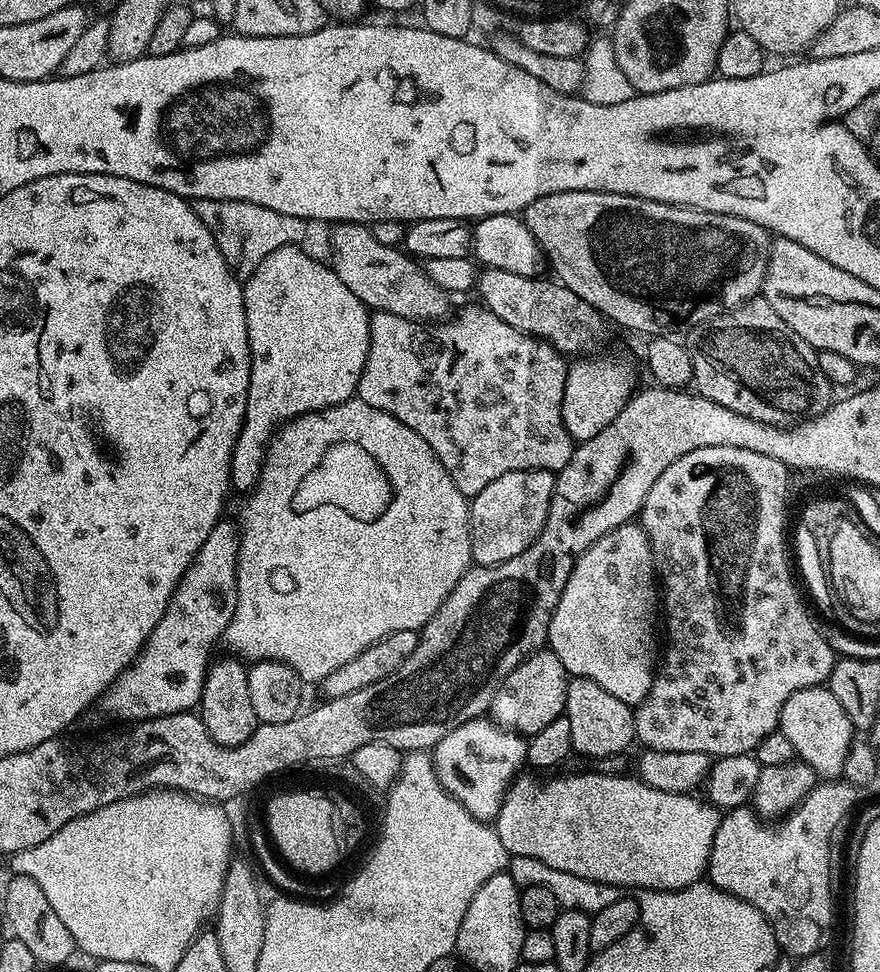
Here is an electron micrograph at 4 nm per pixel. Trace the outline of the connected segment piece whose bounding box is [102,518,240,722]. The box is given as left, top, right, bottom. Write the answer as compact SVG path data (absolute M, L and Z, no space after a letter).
M222 518L214 530L210 530L210 538L202 542L202 550L198 550L194 562L178 582L172 601L168 603L158 626L144 644L144 651L104 693L102 705L104 704L104 712L110 719L128 720L127 722L149 720L166 714L190 712L199 705L204 680L208 677L208 666L214 656L212 647L221 643L224 632L230 626L230 618L234 618L236 613L236 555L240 550L240 532L237 525L233 524L228 518Z

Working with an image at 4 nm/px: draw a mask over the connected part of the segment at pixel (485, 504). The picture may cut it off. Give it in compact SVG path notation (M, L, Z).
M511 472L494 478L486 490L471 497L468 509L473 565L495 569L510 558L518 558L538 538L548 517L552 493L556 490L556 476L551 472Z

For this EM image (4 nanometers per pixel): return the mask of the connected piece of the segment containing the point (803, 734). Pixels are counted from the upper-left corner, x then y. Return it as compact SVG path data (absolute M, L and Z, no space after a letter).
M826 686L807 688L790 694L782 706L778 731L790 738L796 756L816 771L817 777L836 778L843 773L847 754L854 739L854 729L846 710Z

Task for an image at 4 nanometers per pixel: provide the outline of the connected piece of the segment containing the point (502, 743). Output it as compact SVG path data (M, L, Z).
M491 718L462 722L430 752L438 782L475 820L495 821L504 795L512 781L521 775L528 758L528 740L519 732L510 732Z

